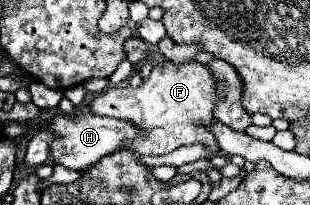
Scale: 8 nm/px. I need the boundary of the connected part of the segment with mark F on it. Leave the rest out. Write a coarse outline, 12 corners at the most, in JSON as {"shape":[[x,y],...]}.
{"shape":[[160,62],[138,88],[112,86],[88,110],[142,130],[142,156],[186,144],[220,152],[216,82],[198,62]]}

